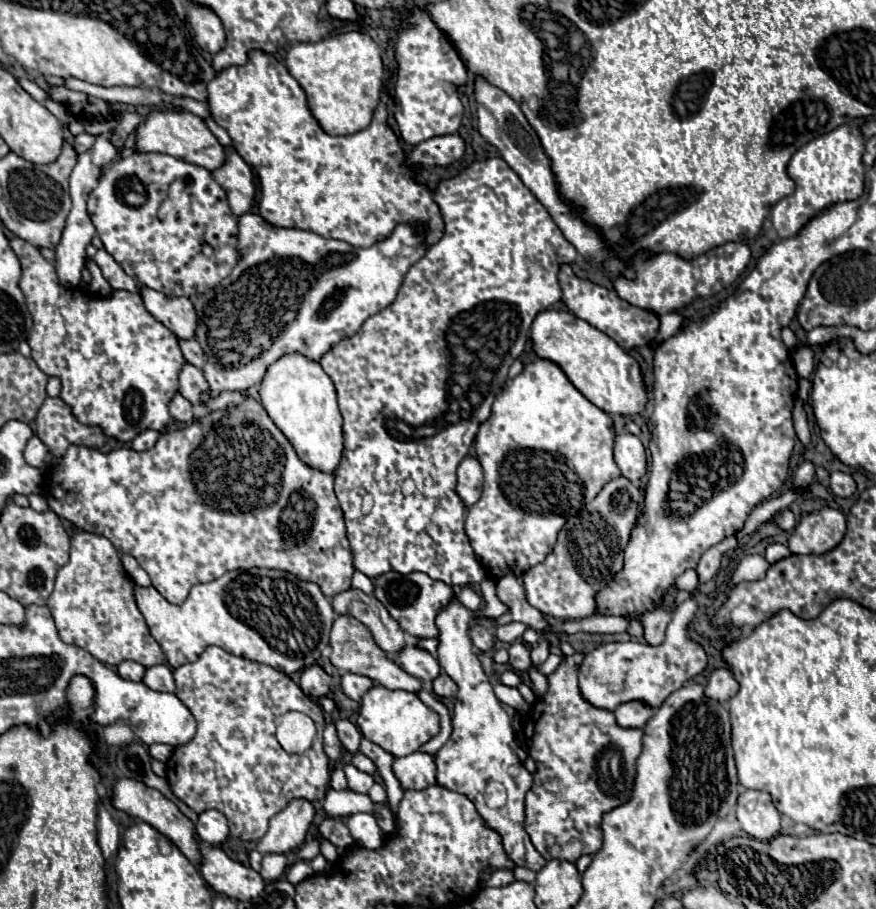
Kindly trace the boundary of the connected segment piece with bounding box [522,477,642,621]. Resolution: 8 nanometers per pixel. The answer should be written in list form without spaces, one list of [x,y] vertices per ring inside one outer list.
[[[618,477],[604,485],[584,513],[572,517],[562,531],[554,551],[536,567],[524,573],[522,585],[526,601],[544,615],[558,619],[584,619],[596,613],[596,593],[614,579],[624,567],[624,549],[630,541],[630,533],[640,515],[642,493],[626,477]]]

